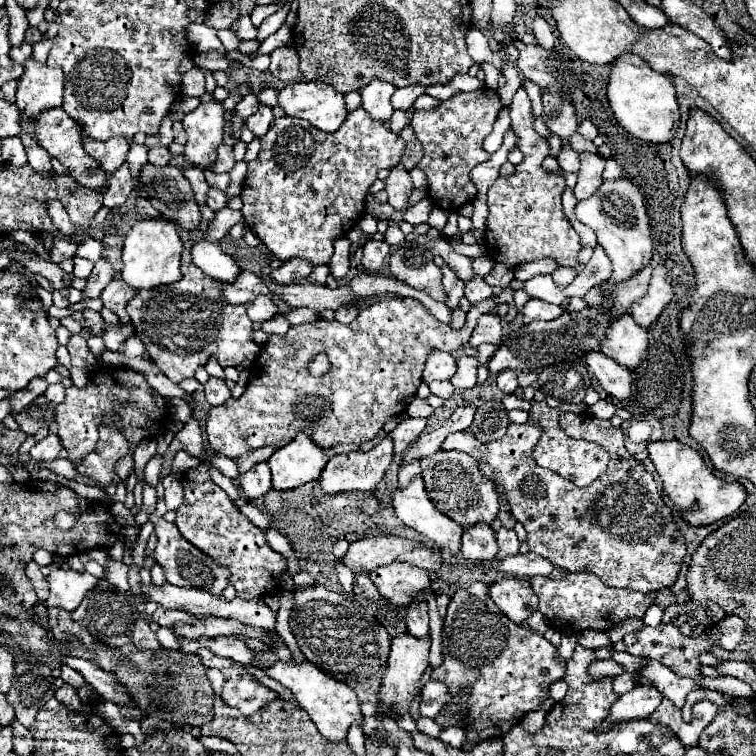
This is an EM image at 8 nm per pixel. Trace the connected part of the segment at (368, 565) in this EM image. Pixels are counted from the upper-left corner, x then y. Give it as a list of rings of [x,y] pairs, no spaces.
[[[371,537],[371,539],[361,539],[361,541],[353,541],[349,545],[349,551],[345,553],[345,557],[341,559],[341,563],[353,571],[357,575],[357,571],[361,573],[369,573],[373,571],[375,567],[379,565],[387,565],[387,563],[393,563],[393,561],[403,561],[403,563],[411,563],[415,567],[423,567],[427,571],[437,571],[441,567],[441,555],[435,553],[429,545],[423,545],[423,543],[415,543],[415,541],[409,541],[409,539],[403,539],[403,537]]]

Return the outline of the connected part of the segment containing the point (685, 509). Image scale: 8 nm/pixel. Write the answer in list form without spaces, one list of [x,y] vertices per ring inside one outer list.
[[[655,441],[655,443],[649,443],[647,451],[661,477],[663,491],[679,509],[685,523],[693,527],[711,525],[715,521],[721,521],[733,515],[745,503],[745,497],[747,497],[745,487],[739,483],[729,483],[715,477],[703,463],[703,457],[693,447],[683,445],[679,441]]]

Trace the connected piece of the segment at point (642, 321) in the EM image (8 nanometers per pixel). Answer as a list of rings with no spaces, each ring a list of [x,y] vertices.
[[[655,265],[653,277],[649,283],[649,291],[643,299],[639,299],[631,307],[631,317],[635,319],[637,325],[647,329],[651,323],[657,321],[657,317],[669,305],[673,295],[675,293],[673,293],[673,281],[669,277],[669,271],[663,265]]]

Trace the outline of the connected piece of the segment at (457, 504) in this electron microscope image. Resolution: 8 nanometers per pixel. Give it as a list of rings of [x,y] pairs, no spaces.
[[[437,451],[425,459],[421,459],[423,481],[427,487],[427,495],[433,505],[449,515],[461,527],[473,527],[475,523],[491,523],[499,513],[499,495],[495,485],[479,471],[477,461],[461,451]]]

